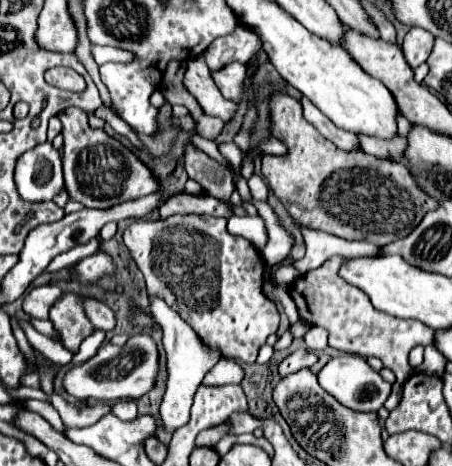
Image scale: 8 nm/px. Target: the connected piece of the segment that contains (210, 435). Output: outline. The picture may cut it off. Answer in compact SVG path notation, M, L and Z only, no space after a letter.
M223 421L221 425L215 425L215 427L199 433L197 439L195 439L195 445L197 445L197 447L215 447L215 443L217 443L221 437L225 437L225 435L229 433L229 429L231 429L231 425L229 425L227 421Z

